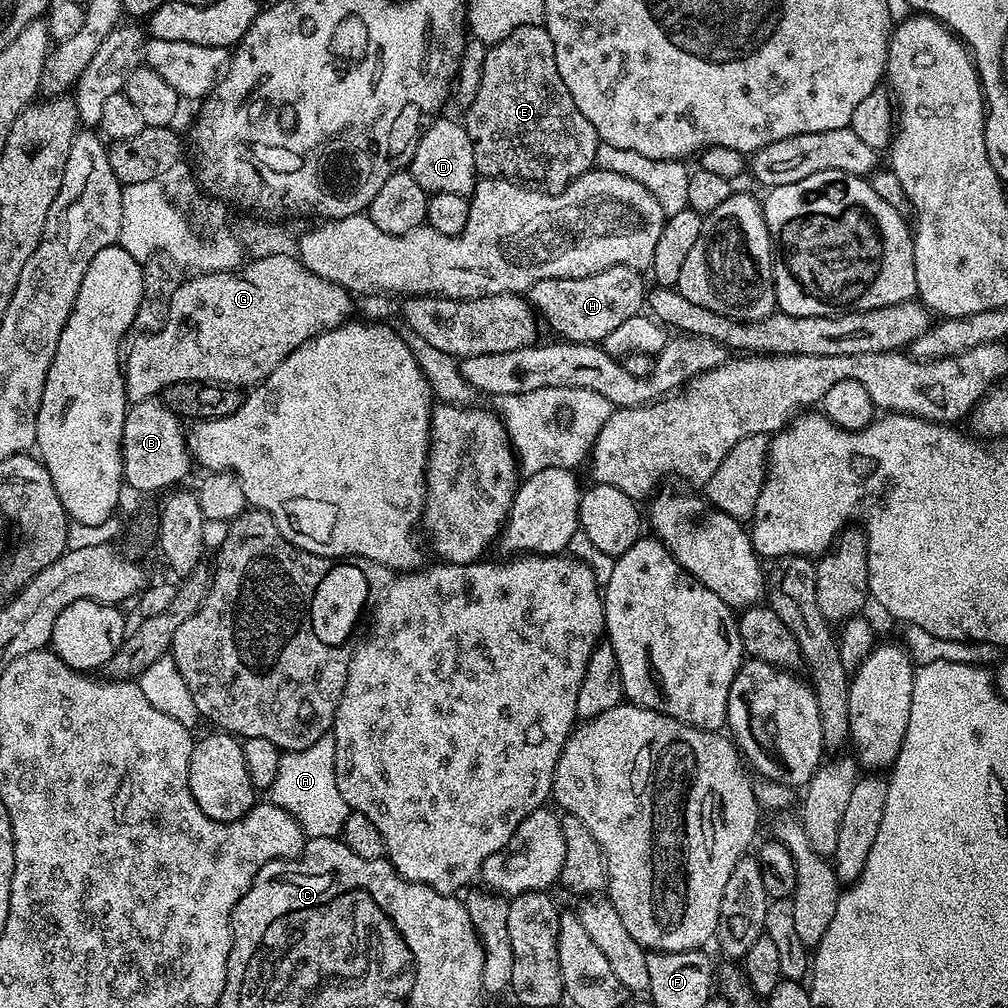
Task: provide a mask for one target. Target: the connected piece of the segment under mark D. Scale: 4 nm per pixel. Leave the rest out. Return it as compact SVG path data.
M444 119L433 120L431 126L422 134L418 150L414 150L414 158L410 165L412 177L426 193L445 192L471 197L473 190L476 189L478 173L470 134L459 119Z

